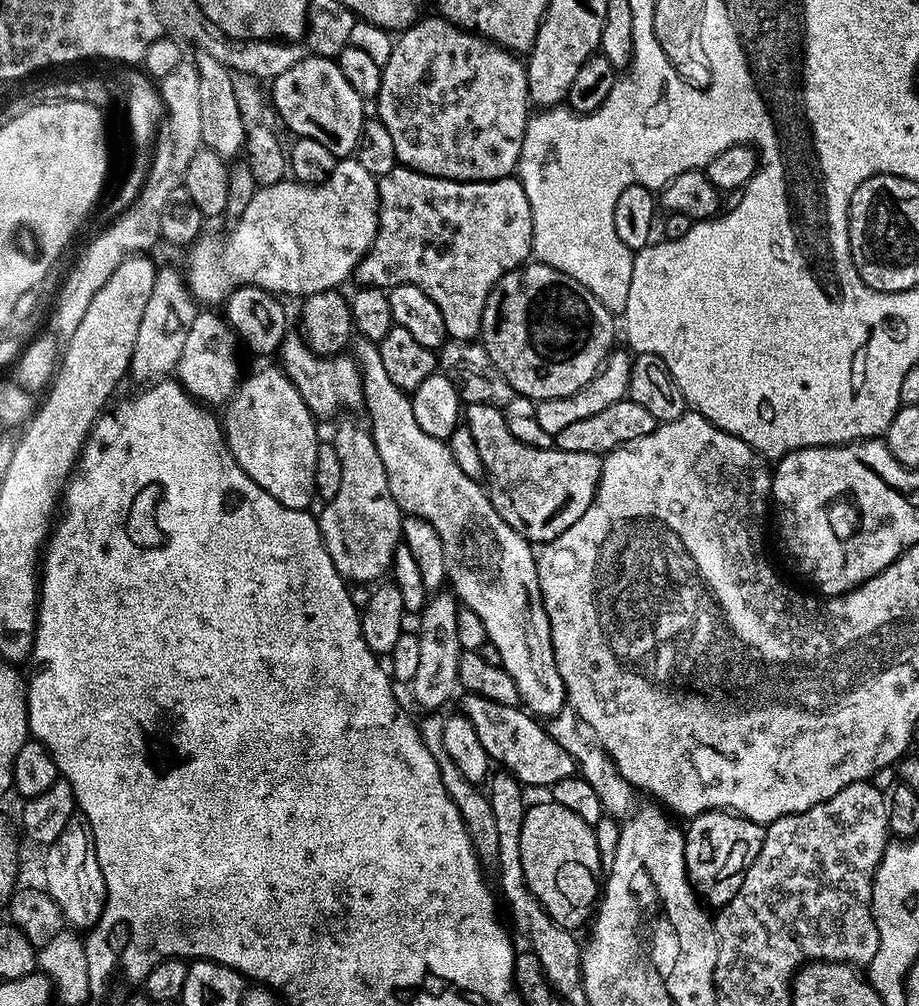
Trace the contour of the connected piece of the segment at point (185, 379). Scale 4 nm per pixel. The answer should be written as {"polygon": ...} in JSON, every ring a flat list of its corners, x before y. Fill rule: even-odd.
{"polygon":[[212,310,202,311,204,312,195,313,192,323,187,325,182,354,178,358,174,376,193,400,205,406,220,406,231,399,242,379,240,360,236,357,238,341,219,313,214,314,212,312,215,311]]}

